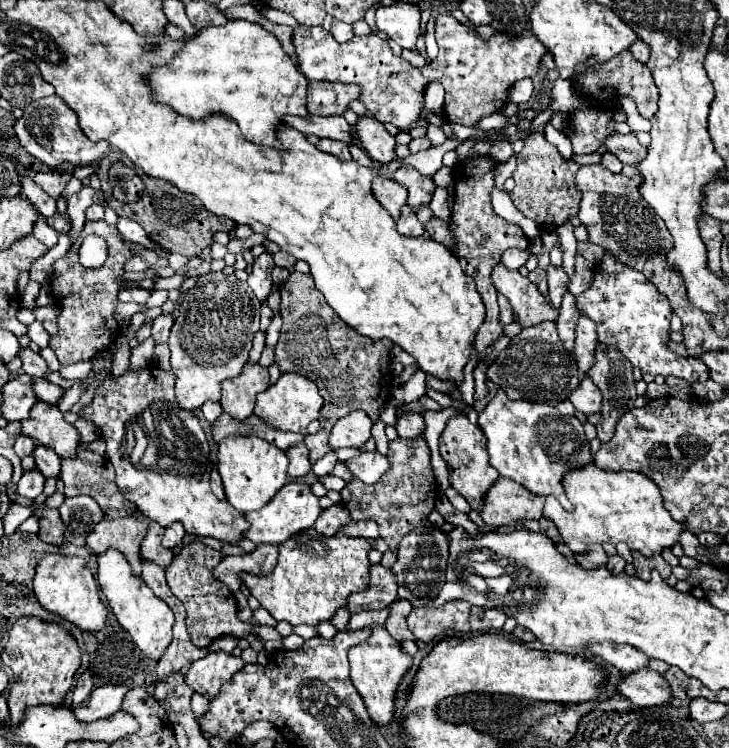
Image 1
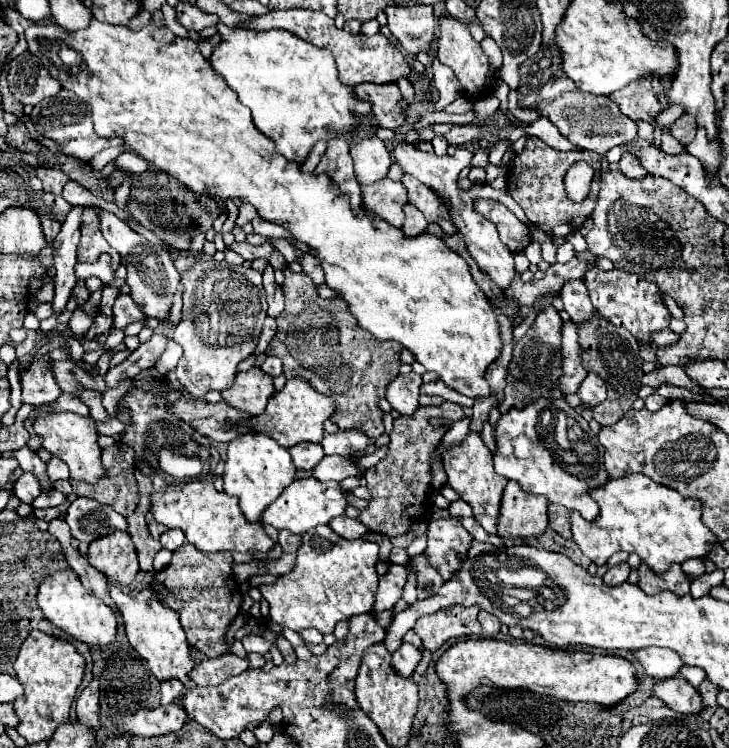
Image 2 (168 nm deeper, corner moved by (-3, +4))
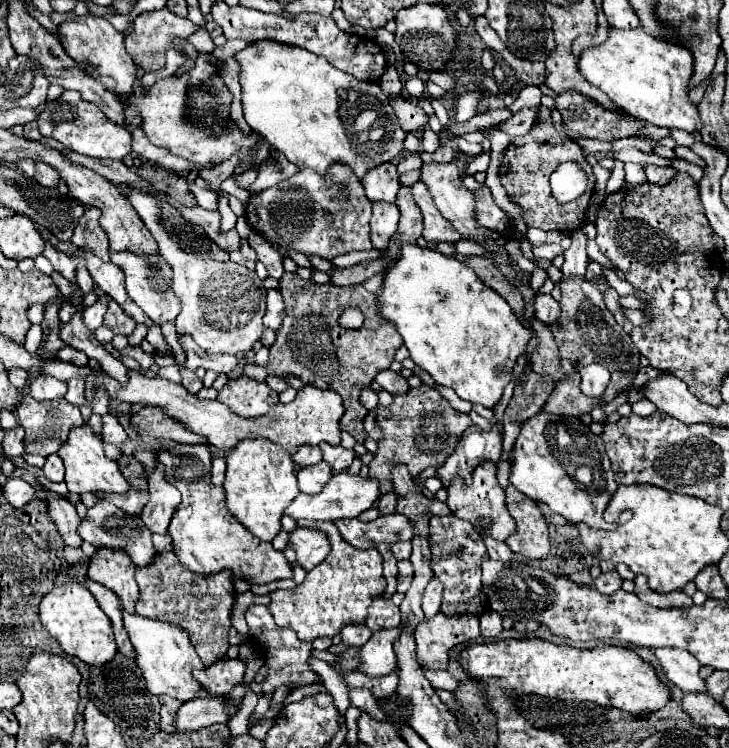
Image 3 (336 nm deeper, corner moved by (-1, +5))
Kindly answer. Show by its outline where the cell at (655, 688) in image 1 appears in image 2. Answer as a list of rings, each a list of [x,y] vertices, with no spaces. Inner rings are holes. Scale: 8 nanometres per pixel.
[[[674,677],[674,679],[662,679],[654,685],[654,695],[662,699],[670,709],[684,713],[684,715],[696,715],[704,709],[702,697],[696,687],[692,687],[686,679]]]

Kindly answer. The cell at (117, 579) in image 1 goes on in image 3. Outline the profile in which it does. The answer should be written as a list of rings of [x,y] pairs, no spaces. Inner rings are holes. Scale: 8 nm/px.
[[[122,610],[122,618],[124,618],[124,628],[130,636],[130,642],[134,646],[136,664],[144,674],[146,688],[152,694],[168,694],[182,702],[194,700],[196,692],[200,690],[200,684],[192,678],[192,670],[202,668],[204,664],[200,662],[198,654],[190,646],[188,632],[182,626],[176,626],[172,622],[142,618],[138,614],[128,614],[126,610]]]

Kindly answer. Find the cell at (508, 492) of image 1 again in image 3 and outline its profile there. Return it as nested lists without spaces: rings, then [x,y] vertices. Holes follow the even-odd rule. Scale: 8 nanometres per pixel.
[[[512,484],[506,488],[506,506],[516,520],[516,532],[508,538],[512,552],[524,554],[528,560],[546,558],[550,552],[548,526],[538,504],[532,498],[520,494]]]

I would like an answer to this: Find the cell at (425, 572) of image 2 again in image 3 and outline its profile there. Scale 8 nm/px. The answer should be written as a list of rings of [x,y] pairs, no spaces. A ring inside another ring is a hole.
[[[432,576],[432,580],[428,582],[428,586],[422,594],[422,610],[424,610],[426,618],[432,618],[434,614],[440,612],[440,602],[442,602],[442,586],[440,586],[440,580],[436,576]]]

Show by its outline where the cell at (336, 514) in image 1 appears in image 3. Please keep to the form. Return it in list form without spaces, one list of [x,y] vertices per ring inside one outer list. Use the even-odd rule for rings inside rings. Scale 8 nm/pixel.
[[[388,514],[380,516],[372,522],[360,522],[358,518],[352,518],[348,522],[334,522],[340,530],[340,536],[352,544],[354,548],[366,550],[376,546],[378,542],[402,542],[402,540],[412,540],[414,530],[412,530],[412,520],[406,518],[404,514]]]

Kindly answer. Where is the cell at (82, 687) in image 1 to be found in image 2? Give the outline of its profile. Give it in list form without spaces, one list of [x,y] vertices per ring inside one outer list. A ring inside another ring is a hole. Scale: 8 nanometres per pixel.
[[[92,679],[90,685],[80,693],[76,701],[76,713],[86,727],[94,731],[100,729],[100,685],[96,679]]]

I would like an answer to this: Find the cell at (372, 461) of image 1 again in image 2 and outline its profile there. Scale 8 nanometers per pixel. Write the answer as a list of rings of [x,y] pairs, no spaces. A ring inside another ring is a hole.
[[[332,455],[332,457],[324,457],[312,471],[312,477],[326,483],[326,481],[342,481],[346,477],[354,477],[358,473],[356,469],[356,463],[352,463],[350,459],[346,457],[338,457],[338,455]]]

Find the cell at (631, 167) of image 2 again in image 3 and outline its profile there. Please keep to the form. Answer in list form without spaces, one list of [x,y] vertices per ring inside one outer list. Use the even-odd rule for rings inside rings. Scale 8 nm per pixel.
[[[650,164],[644,166],[644,172],[646,172],[648,182],[660,184],[660,186],[662,184],[668,184],[670,178],[676,176],[676,170],[672,170],[672,168],[660,168],[660,166],[650,166]]]

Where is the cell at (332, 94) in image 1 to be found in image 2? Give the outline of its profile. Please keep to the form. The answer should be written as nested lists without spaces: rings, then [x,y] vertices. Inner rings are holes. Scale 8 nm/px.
[[[364,83],[364,85],[356,85],[354,91],[356,91],[356,97],[372,103],[374,117],[380,121],[382,127],[398,129],[408,123],[404,109],[400,109],[398,105],[402,99],[402,93],[396,83],[388,83],[388,85]]]

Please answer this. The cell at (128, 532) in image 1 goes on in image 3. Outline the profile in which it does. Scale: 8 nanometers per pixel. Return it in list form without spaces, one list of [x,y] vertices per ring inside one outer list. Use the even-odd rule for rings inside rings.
[[[102,546],[90,558],[88,578],[116,592],[122,608],[130,614],[134,612],[134,604],[138,602],[138,586],[134,574],[136,564],[132,562],[132,558],[128,558],[128,554],[124,554],[124,550],[108,550],[108,546]]]

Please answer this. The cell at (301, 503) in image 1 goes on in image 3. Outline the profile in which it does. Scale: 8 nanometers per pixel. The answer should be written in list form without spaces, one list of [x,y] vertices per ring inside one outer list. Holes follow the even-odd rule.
[[[334,474],[328,484],[318,494],[298,494],[288,508],[284,510],[294,522],[300,520],[340,520],[340,518],[356,518],[364,510],[372,508],[374,500],[380,496],[376,478],[360,478],[350,474]]]

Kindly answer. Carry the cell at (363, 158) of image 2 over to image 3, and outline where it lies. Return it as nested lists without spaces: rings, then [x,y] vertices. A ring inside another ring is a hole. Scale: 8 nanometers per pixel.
[[[384,162],[384,164],[368,170],[368,174],[364,174],[364,178],[360,182],[366,190],[368,200],[394,202],[396,194],[400,190],[398,172],[396,172],[396,166],[392,162]]]

